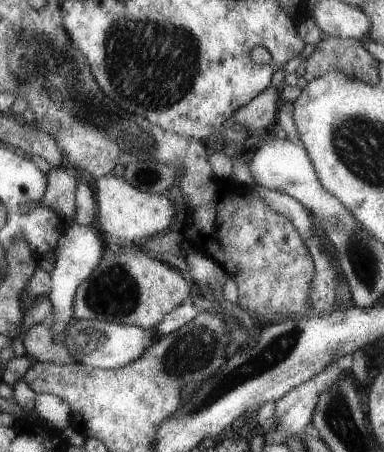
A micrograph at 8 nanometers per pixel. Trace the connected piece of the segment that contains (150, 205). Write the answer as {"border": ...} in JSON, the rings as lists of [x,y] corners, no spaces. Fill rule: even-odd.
{"border":[[[111,174],[98,176],[96,201],[101,231],[106,237],[118,241],[120,247],[132,247],[139,241],[153,243],[175,224],[177,211],[169,196],[142,191],[126,182],[124,176],[115,177]]]}

